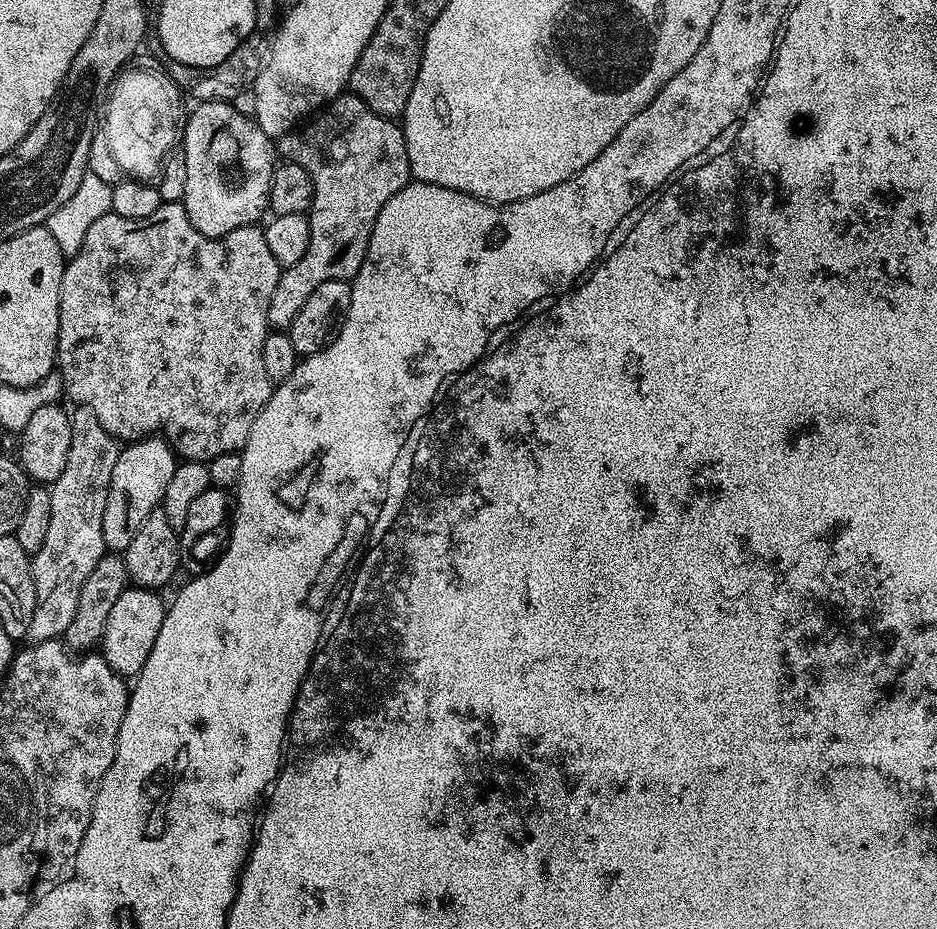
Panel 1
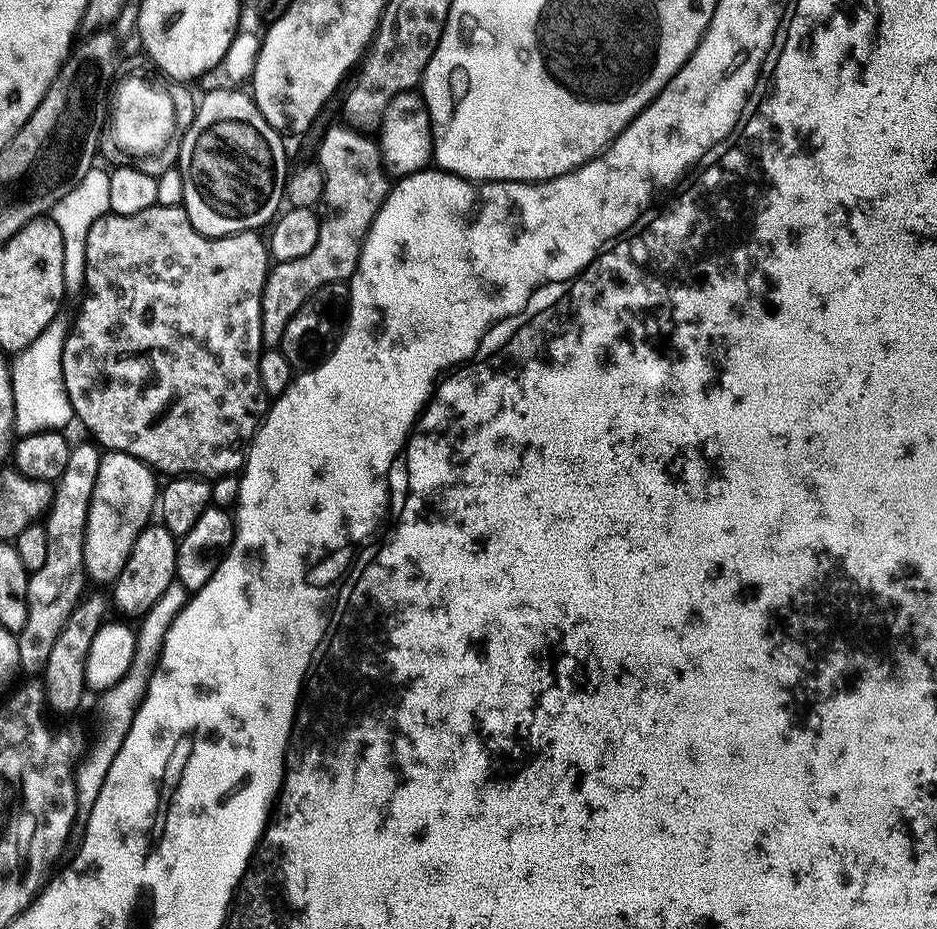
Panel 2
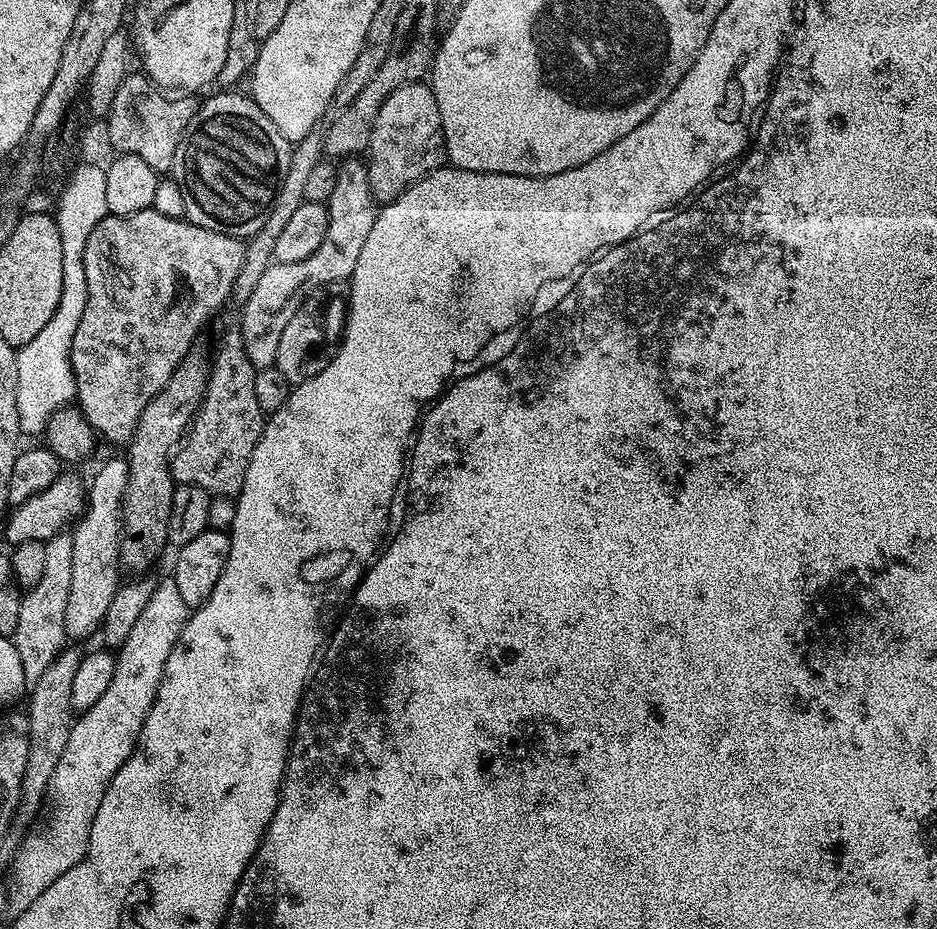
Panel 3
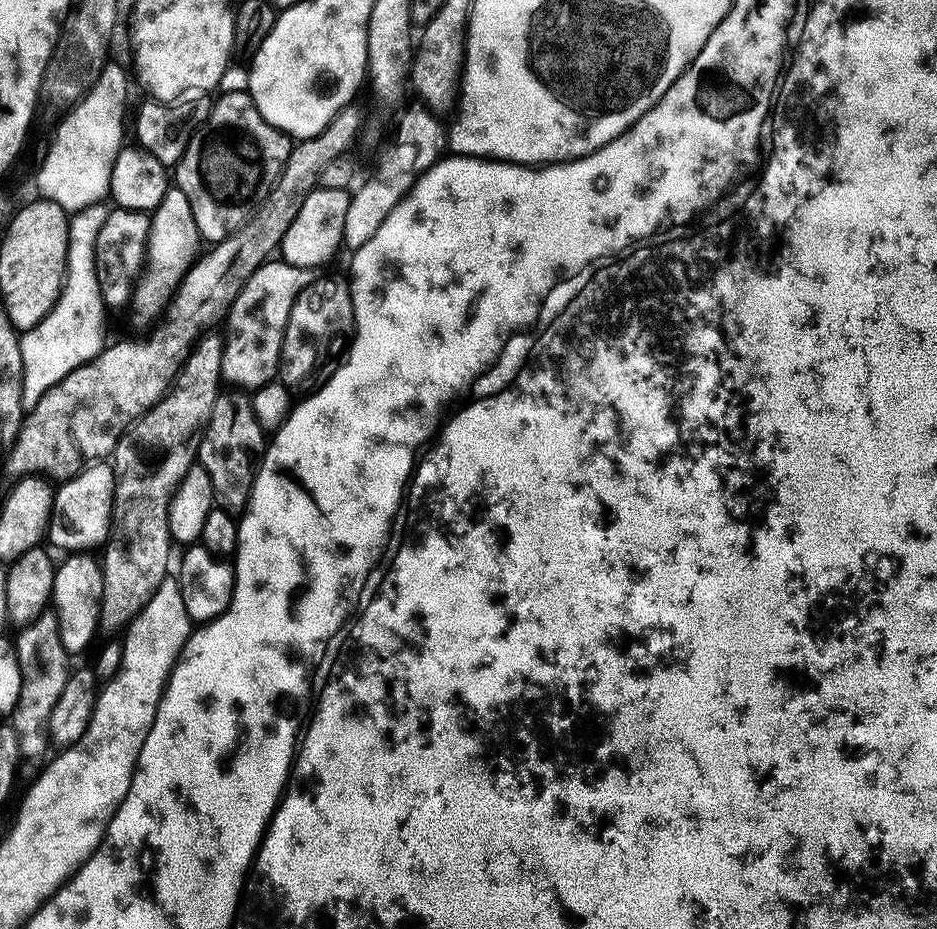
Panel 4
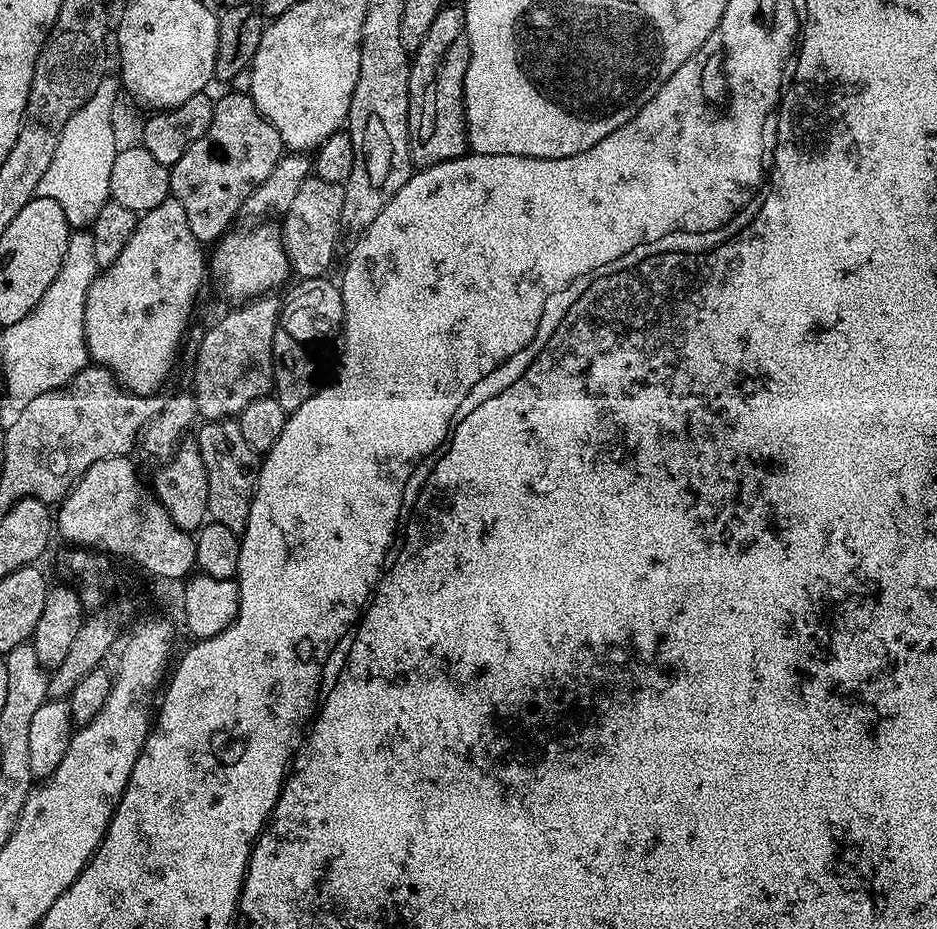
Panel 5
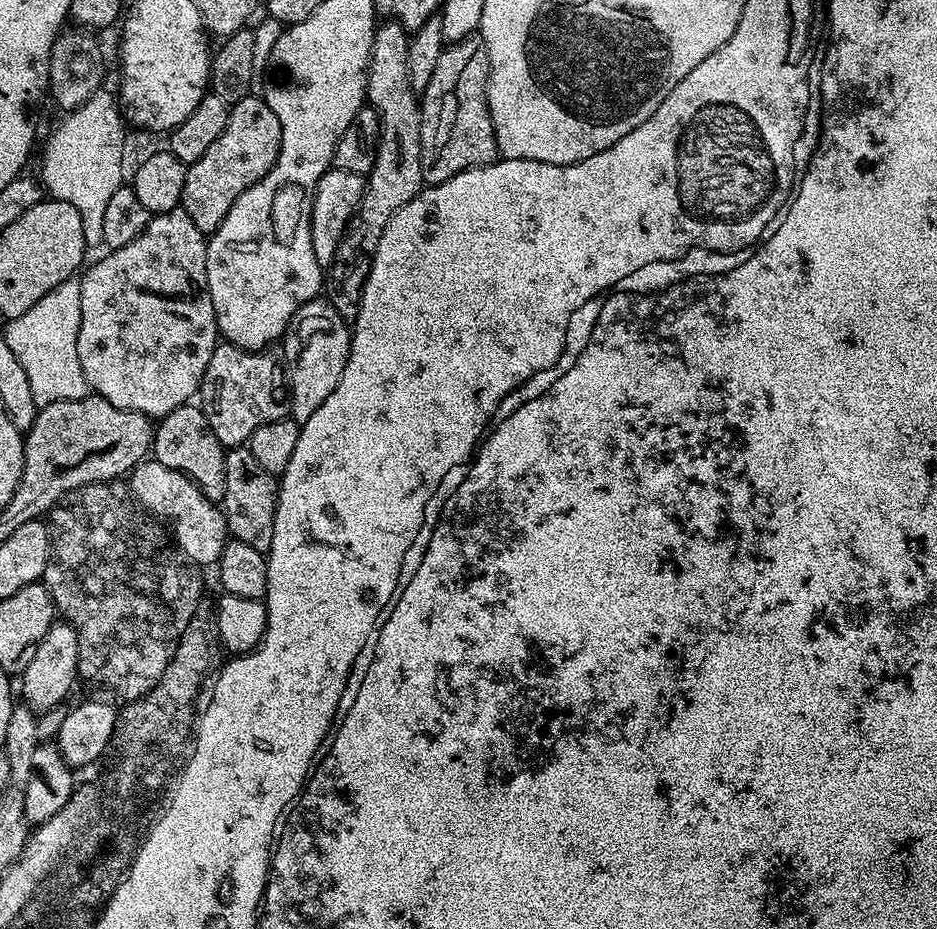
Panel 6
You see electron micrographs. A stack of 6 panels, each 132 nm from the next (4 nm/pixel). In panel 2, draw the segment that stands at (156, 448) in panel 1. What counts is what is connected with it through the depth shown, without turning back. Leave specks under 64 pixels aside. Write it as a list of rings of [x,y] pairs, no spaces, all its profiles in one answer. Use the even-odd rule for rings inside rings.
[[[105,451],[101,455],[98,478],[94,482],[94,494],[88,507],[88,525],[84,531],[84,570],[89,581],[97,580],[98,583],[108,586],[122,574],[130,558],[130,550],[134,550],[138,534],[148,527],[153,519],[154,509],[158,504],[156,479],[158,476],[153,469],[130,454]]]

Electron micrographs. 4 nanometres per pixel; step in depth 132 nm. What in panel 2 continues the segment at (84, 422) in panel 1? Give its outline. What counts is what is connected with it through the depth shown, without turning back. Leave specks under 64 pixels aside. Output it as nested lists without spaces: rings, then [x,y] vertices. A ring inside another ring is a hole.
[[[95,443],[71,445],[72,453],[66,462],[66,470],[62,470],[60,479],[55,481],[52,494],[52,506],[46,513],[48,530],[48,545],[50,551],[46,554],[46,563],[42,570],[31,573],[28,578],[28,613],[26,626],[16,636],[20,668],[23,671],[39,673],[50,658],[50,650],[54,650],[54,642],[58,642],[58,634],[62,634],[62,626],[66,626],[66,618],[75,610],[85,595],[86,573],[84,570],[84,531],[88,525],[88,507],[94,494],[94,482],[98,478],[98,466],[102,455],[101,449]]]

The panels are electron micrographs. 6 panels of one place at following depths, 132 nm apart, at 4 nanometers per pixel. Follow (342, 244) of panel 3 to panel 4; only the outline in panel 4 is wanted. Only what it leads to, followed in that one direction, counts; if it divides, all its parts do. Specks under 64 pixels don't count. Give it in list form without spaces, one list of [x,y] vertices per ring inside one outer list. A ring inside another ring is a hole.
[[[282,258],[269,259],[261,268],[254,270],[254,274],[250,274],[246,286],[242,286],[238,298],[234,298],[226,317],[228,332],[223,333],[224,353],[220,375],[227,383],[229,380],[237,384],[232,386],[240,390],[255,390],[277,379],[290,310],[298,294],[306,290],[313,279],[313,269],[295,268]]]

